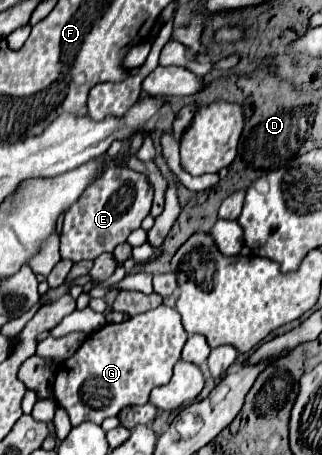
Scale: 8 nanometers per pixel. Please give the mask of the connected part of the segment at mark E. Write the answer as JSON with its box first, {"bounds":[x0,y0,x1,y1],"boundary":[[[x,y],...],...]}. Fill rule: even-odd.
{"bounds":[60,166,154,262],"boundary":[[[110,166],[66,212],[60,232],[60,256],[72,262],[80,262],[96,260],[100,254],[112,252],[118,244],[126,242],[132,230],[140,228],[142,220],[150,214],[152,196],[154,188],[144,174],[130,168]]]}

